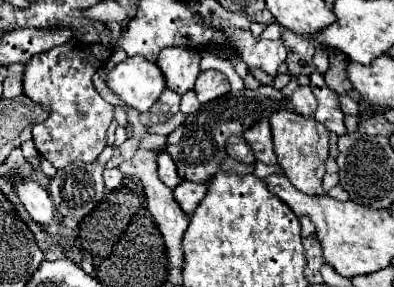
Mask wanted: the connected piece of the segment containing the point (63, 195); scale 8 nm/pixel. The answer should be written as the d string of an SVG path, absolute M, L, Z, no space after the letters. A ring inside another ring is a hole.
M106 146L102 150L102 154L94 160L94 162L76 162L76 164L68 164L68 168L62 168L56 172L56 176L50 178L50 186L48 186L48 192L54 200L54 206L56 210L62 214L62 216L68 216L68 218L76 218L76 220L82 220L86 214L90 214L98 204L100 200L104 198L106 194L106 186L104 186L104 180L102 180L102 172L106 168L106 162L110 160L112 156L112 146Z

